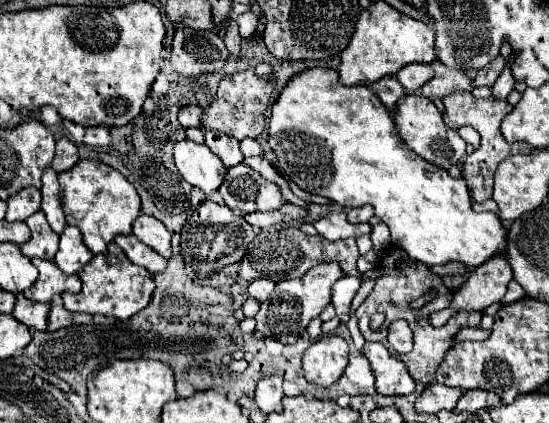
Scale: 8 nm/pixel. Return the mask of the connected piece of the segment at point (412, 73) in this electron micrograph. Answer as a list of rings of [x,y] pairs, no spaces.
[[[414,63],[414,65],[406,65],[404,69],[400,69],[396,77],[406,87],[408,93],[416,93],[426,81],[432,79],[432,69],[430,69],[430,65]]]

